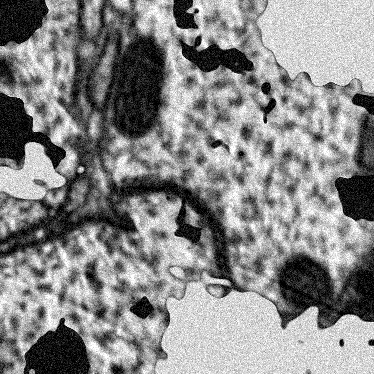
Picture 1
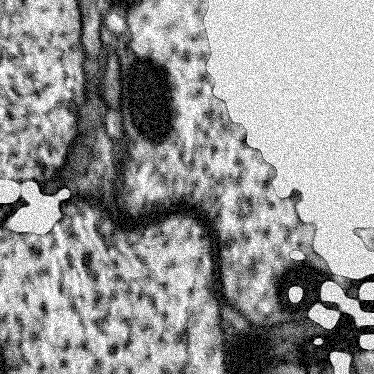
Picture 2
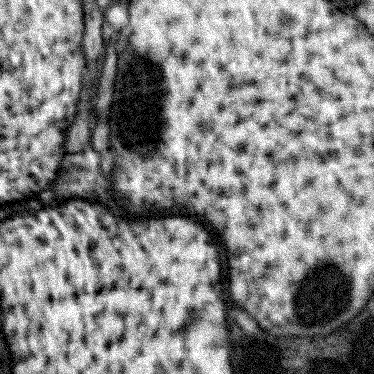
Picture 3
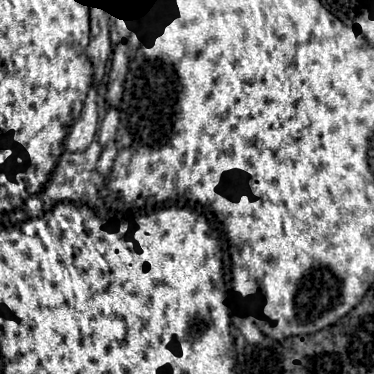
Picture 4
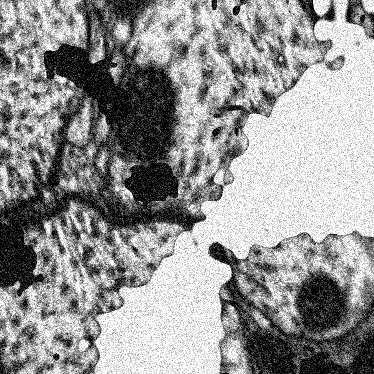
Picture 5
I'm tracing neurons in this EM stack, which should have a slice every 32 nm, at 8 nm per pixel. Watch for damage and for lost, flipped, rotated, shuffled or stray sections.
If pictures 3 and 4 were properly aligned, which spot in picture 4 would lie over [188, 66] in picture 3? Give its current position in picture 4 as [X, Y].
[203, 64]

